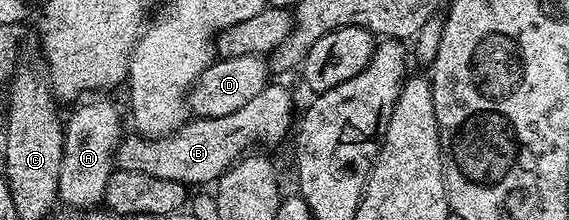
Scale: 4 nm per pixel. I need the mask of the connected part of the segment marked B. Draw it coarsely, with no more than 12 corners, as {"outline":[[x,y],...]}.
{"outline":[[277,81],[228,117],[130,133],[118,167],[210,183],[253,143],[278,143],[294,99]]}

